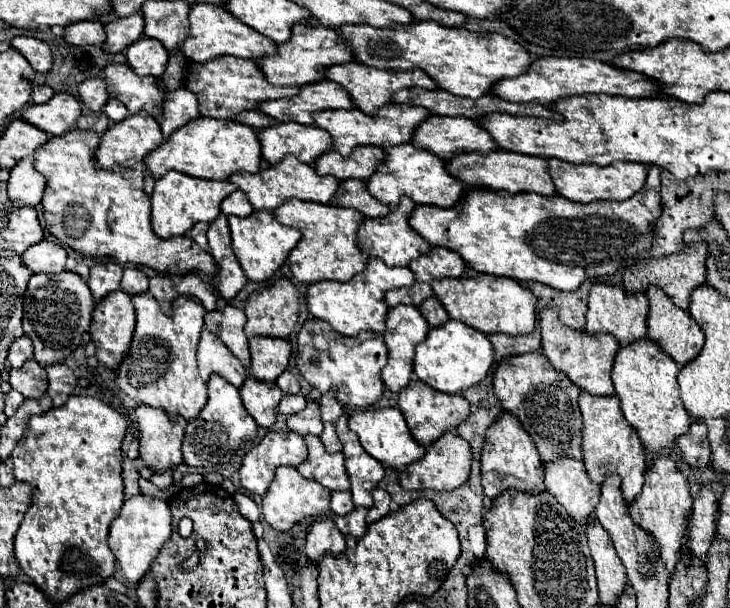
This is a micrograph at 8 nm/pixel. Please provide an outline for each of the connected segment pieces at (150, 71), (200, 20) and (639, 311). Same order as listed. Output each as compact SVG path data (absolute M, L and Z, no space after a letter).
M144 36L126 48L126 60L138 76L160 78L168 64L168 50L162 46L162 42Z
M192 4L188 20L190 20L190 34L178 50L192 62L206 62L226 54L238 56L238 58L262 58L266 54L274 54L276 50L276 44L270 38L258 34L250 26L244 26L240 20L228 14L224 6Z
M602 282L592 284L590 296L588 296L588 312L586 312L586 330L590 334L604 332L604 334L616 336L620 344L634 342L646 336L646 330L648 330L646 316L648 316L648 298L644 296L644 292L628 294L622 286L602 284Z

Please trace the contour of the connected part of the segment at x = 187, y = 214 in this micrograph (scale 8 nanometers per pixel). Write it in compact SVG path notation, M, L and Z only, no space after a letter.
M168 172L154 184L152 202L152 230L160 238L184 236L198 222L214 222L220 214L220 202L232 194L236 186L228 180L200 180L178 172Z

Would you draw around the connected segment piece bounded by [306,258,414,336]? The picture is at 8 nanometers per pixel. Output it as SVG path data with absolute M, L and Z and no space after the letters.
M374 258L374 260L368 260L366 268L360 274L356 274L350 282L322 280L322 282L310 284L306 292L306 306L314 318L328 322L338 334L356 336L362 330L384 332L386 330L384 322L388 312L384 294L394 288L410 286L412 282L414 282L414 274L408 268L400 268L400 266L392 268L392 266L386 266L380 258Z

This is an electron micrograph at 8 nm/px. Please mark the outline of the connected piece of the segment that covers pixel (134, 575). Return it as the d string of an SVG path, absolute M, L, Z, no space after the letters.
M136 494L134 498L124 498L120 514L110 524L108 544L128 584L136 586L140 582L140 578L150 570L150 564L158 556L162 544L170 538L170 534L172 534L172 516L166 500L154 498L150 494Z

